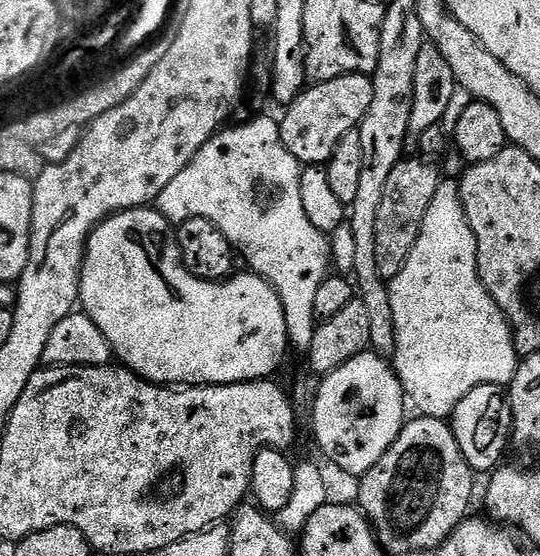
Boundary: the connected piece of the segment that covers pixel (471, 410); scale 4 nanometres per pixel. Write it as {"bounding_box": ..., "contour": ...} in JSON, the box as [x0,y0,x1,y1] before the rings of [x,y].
{"bounding_box":[450,386,512,472],"contour":[[[479,386],[466,392],[466,396],[456,403],[450,425],[458,440],[458,448],[473,472],[491,472],[505,461],[504,453],[512,442],[512,410],[501,387]]]}

